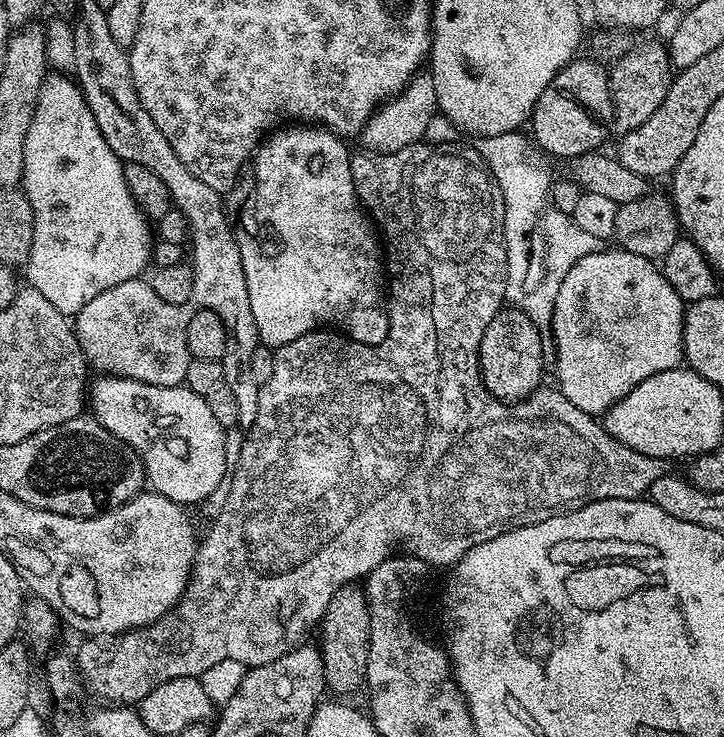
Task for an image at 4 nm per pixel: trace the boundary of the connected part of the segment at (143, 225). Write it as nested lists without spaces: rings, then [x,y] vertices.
[[[49,74],[44,78],[38,106],[26,132],[22,191],[34,210],[34,238],[26,261],[27,283],[62,315],[75,317],[90,298],[98,298],[110,286],[137,279],[140,271],[149,267],[154,247],[154,232],[148,229],[150,221],[134,202],[126,186],[124,164],[106,146],[84,91],[71,75]]]

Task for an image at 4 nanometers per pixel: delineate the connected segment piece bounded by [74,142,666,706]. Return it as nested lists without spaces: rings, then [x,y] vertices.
[[[427,142],[419,144],[411,144],[402,150],[394,150],[393,152],[369,152],[360,150],[360,153],[355,153],[350,162],[350,174],[354,178],[354,190],[356,197],[359,198],[361,205],[366,209],[369,217],[374,221],[375,227],[382,233],[382,252],[386,257],[386,276],[390,283],[386,288],[386,303],[388,305],[388,336],[380,344],[359,344],[357,340],[351,340],[350,337],[341,334],[336,330],[317,330],[302,334],[302,338],[294,338],[294,342],[290,342],[286,346],[275,349],[274,355],[274,374],[270,374],[270,382],[259,385],[256,396],[256,413],[252,416],[252,425],[248,428],[248,437],[240,444],[240,453],[235,453],[234,467],[230,472],[230,479],[226,484],[226,491],[223,493],[224,505],[220,508],[220,513],[216,516],[216,521],[208,528],[208,533],[203,533],[202,539],[199,541],[196,550],[196,561],[192,564],[192,576],[188,580],[188,587],[185,588],[180,601],[176,603],[171,612],[167,612],[165,616],[159,616],[153,624],[146,624],[142,628],[134,628],[130,632],[122,632],[118,636],[102,636],[99,638],[88,638],[83,641],[77,652],[74,652],[76,667],[80,673],[80,679],[85,685],[92,687],[92,692],[96,696],[105,696],[105,701],[111,702],[116,706],[136,706],[142,698],[146,698],[146,694],[150,694],[150,690],[154,690],[154,686],[162,686],[162,682],[170,682],[174,678],[186,678],[194,676],[199,678],[206,670],[210,670],[210,666],[214,666],[214,662],[242,662],[245,669],[257,668],[266,662],[274,662],[274,658],[282,658],[282,654],[286,654],[291,648],[295,648],[305,643],[308,631],[315,629],[321,618],[324,617],[326,606],[330,606],[330,598],[334,598],[334,594],[342,587],[343,584],[356,584],[361,578],[367,577],[372,569],[378,567],[383,560],[387,560],[393,555],[394,548],[392,544],[405,544],[407,551],[411,555],[417,556],[420,560],[427,562],[429,565],[448,564],[447,566],[455,566],[464,555],[469,552],[474,546],[478,546],[482,542],[490,542],[490,538],[498,538],[498,534],[509,532],[515,528],[522,526],[530,526],[538,522],[546,522],[546,518],[554,518],[561,516],[563,512],[573,512],[575,508],[586,506],[590,502],[598,502],[599,500],[638,500],[641,499],[651,489],[654,482],[658,482],[660,476],[665,475],[665,461],[655,460],[646,454],[638,454],[638,450],[630,450],[630,446],[626,446],[622,442],[618,442],[606,429],[603,423],[597,417],[586,414],[586,410],[578,410],[578,406],[574,406],[574,402],[570,402],[570,398],[566,398],[555,387],[547,388],[541,386],[536,389],[532,395],[519,402],[505,402],[495,400],[492,395],[486,390],[486,386],[480,377],[480,343],[482,342],[482,334],[484,328],[490,326],[490,318],[494,318],[494,314],[498,314],[502,305],[505,303],[504,291],[506,290],[506,274],[508,273],[508,255],[506,254],[506,246],[504,245],[504,195],[502,190],[496,184],[496,179],[492,177],[491,172],[483,163],[477,162],[475,159],[467,160],[464,156],[459,156],[456,152],[444,152],[443,147]]]

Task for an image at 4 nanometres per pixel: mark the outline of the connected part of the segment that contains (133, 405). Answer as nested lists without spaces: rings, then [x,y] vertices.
[[[100,374],[90,384],[90,412],[107,432],[117,436],[123,444],[140,455],[151,491],[185,506],[200,504],[207,496],[221,491],[230,468],[230,452],[228,456],[228,448],[224,445],[226,430],[218,418],[210,414],[210,406],[205,397],[194,394],[186,386],[167,388],[125,376]]]

